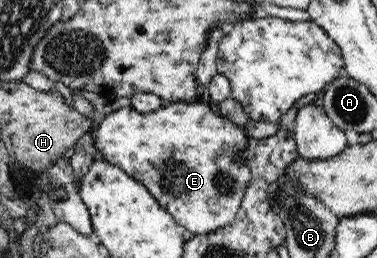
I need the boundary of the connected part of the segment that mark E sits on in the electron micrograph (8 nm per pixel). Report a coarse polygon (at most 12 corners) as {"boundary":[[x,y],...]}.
{"boundary":[[213,105],[124,107],[105,161],[193,235],[235,220],[249,133]]}

